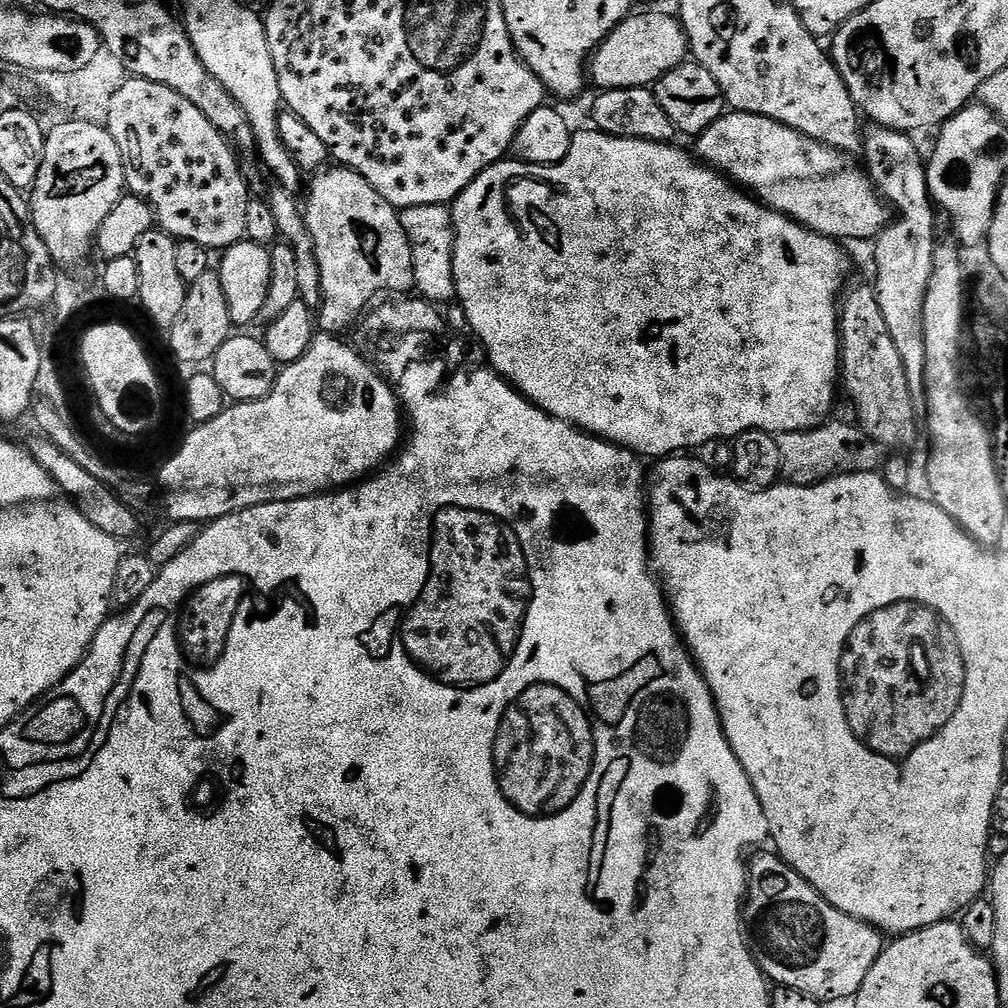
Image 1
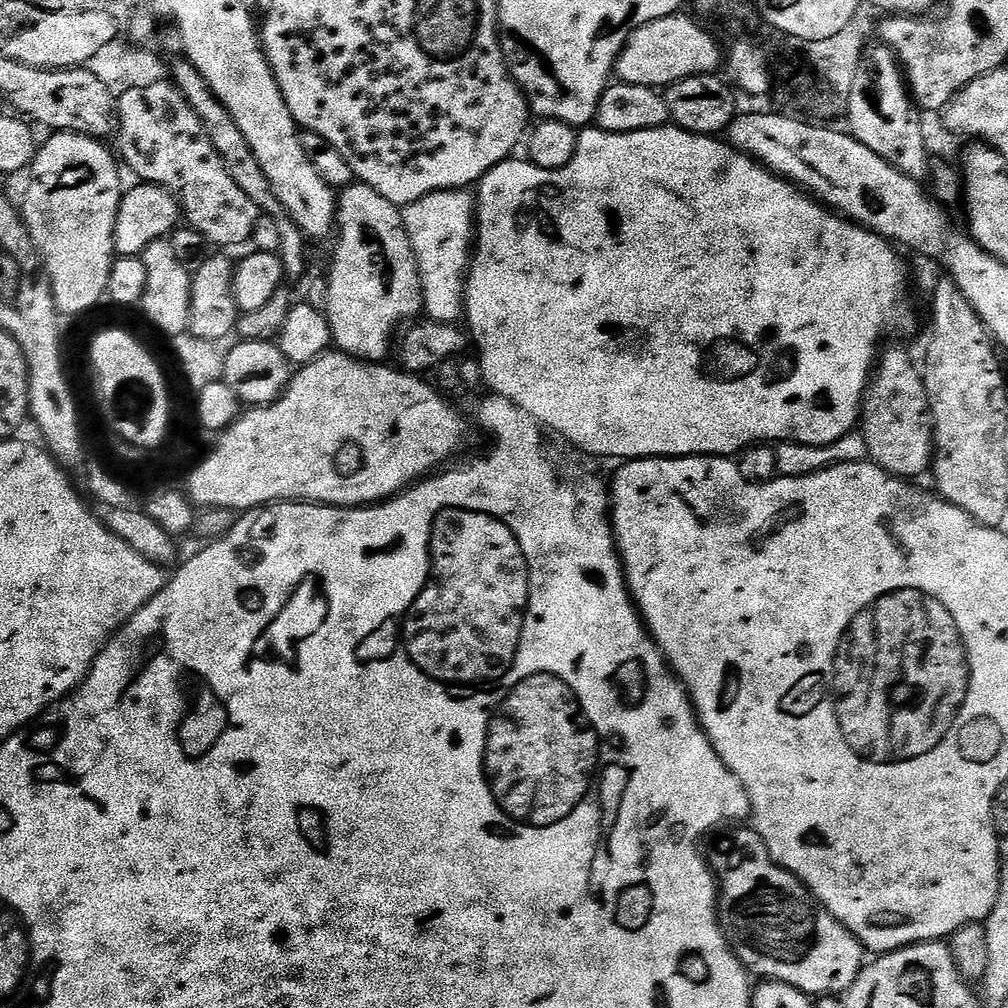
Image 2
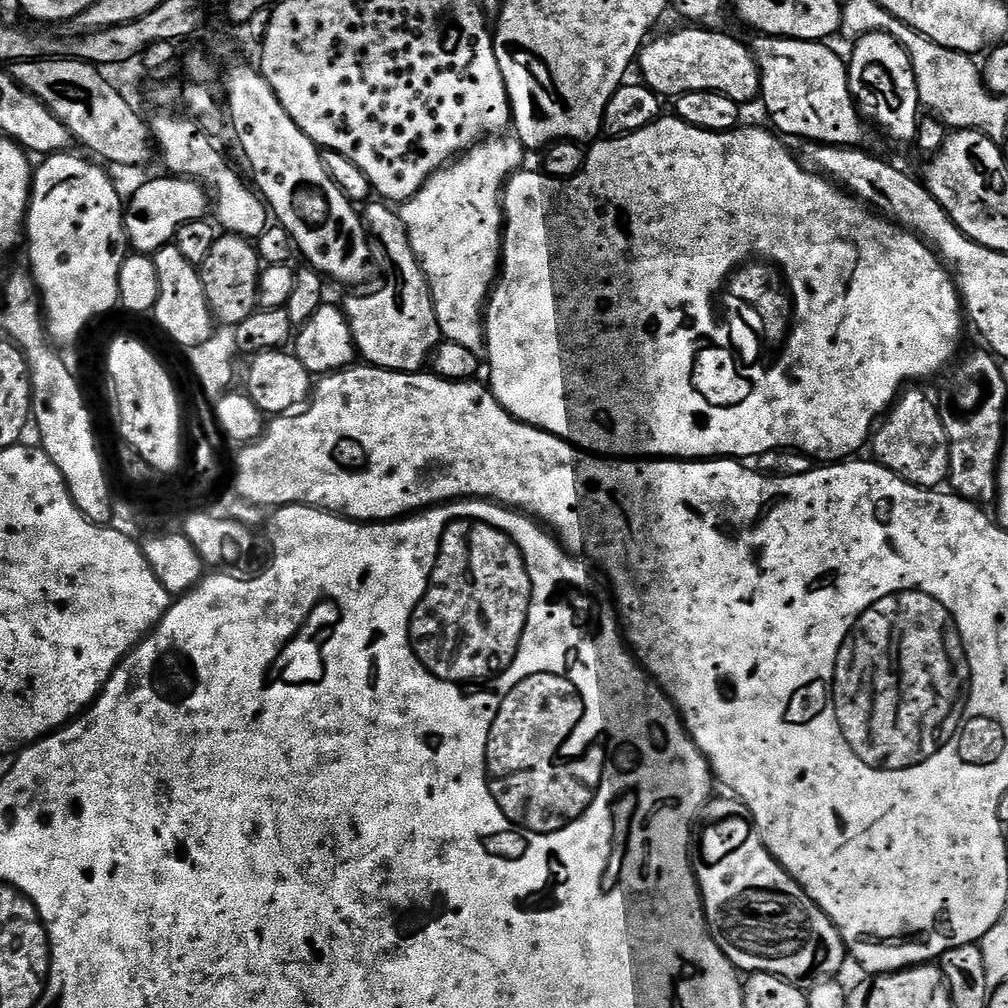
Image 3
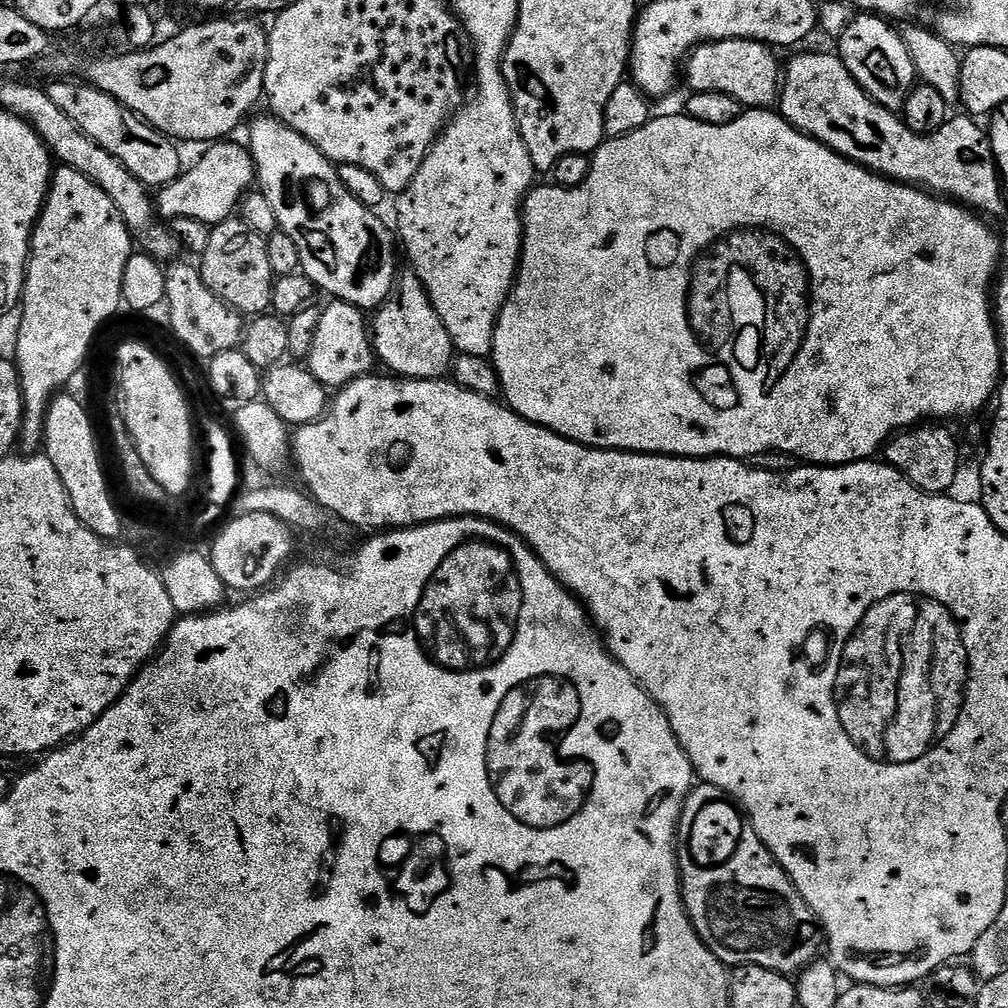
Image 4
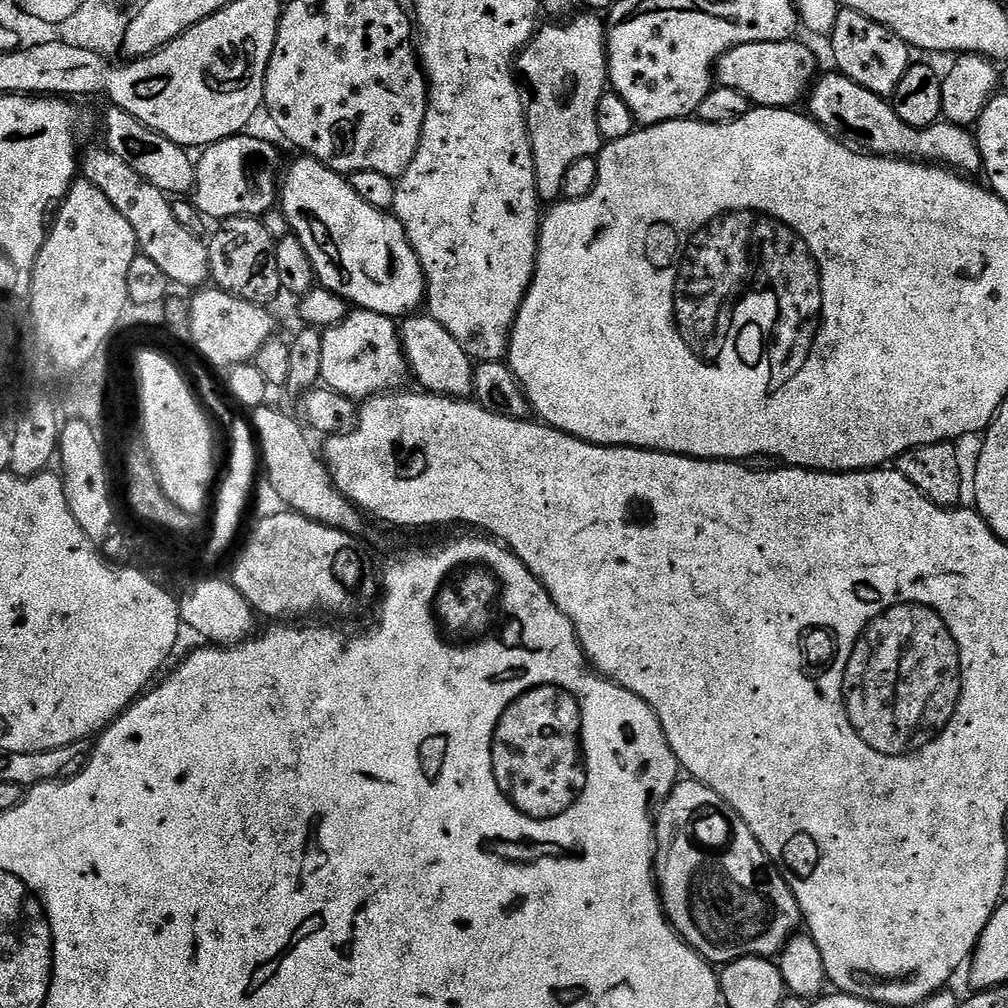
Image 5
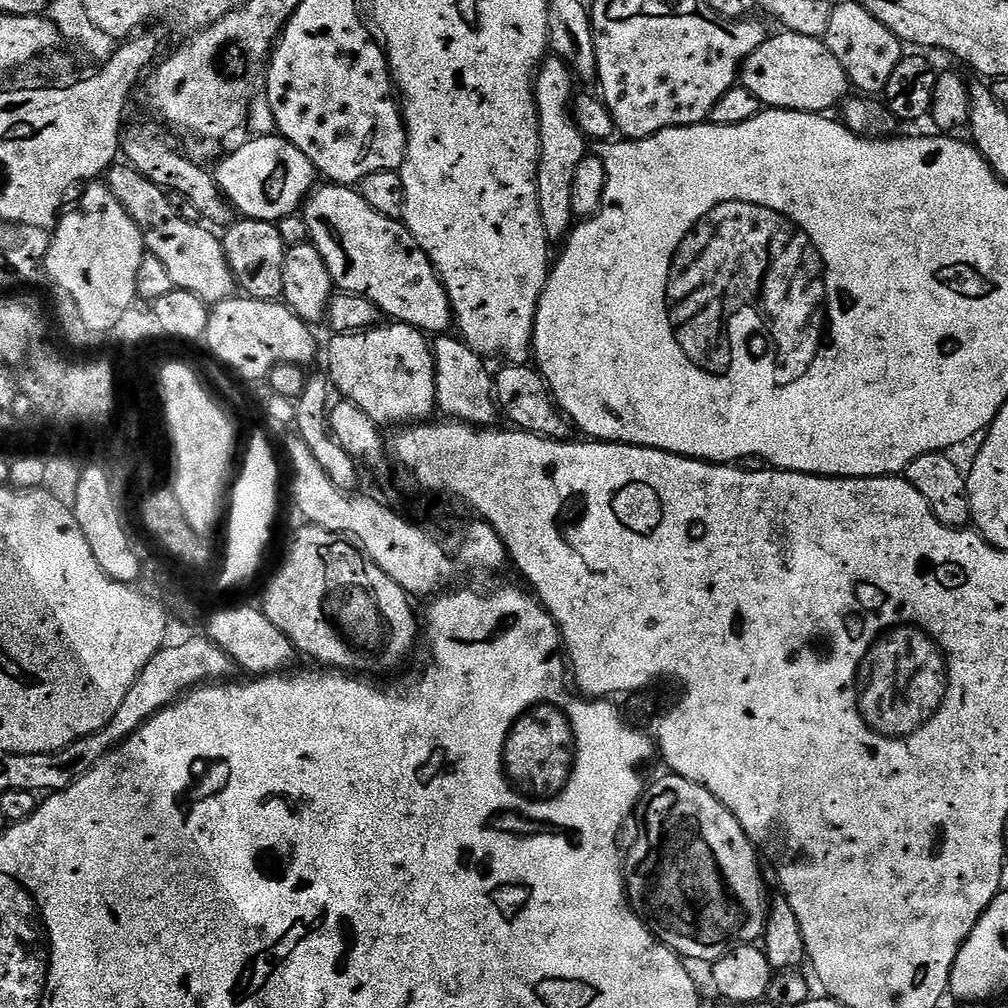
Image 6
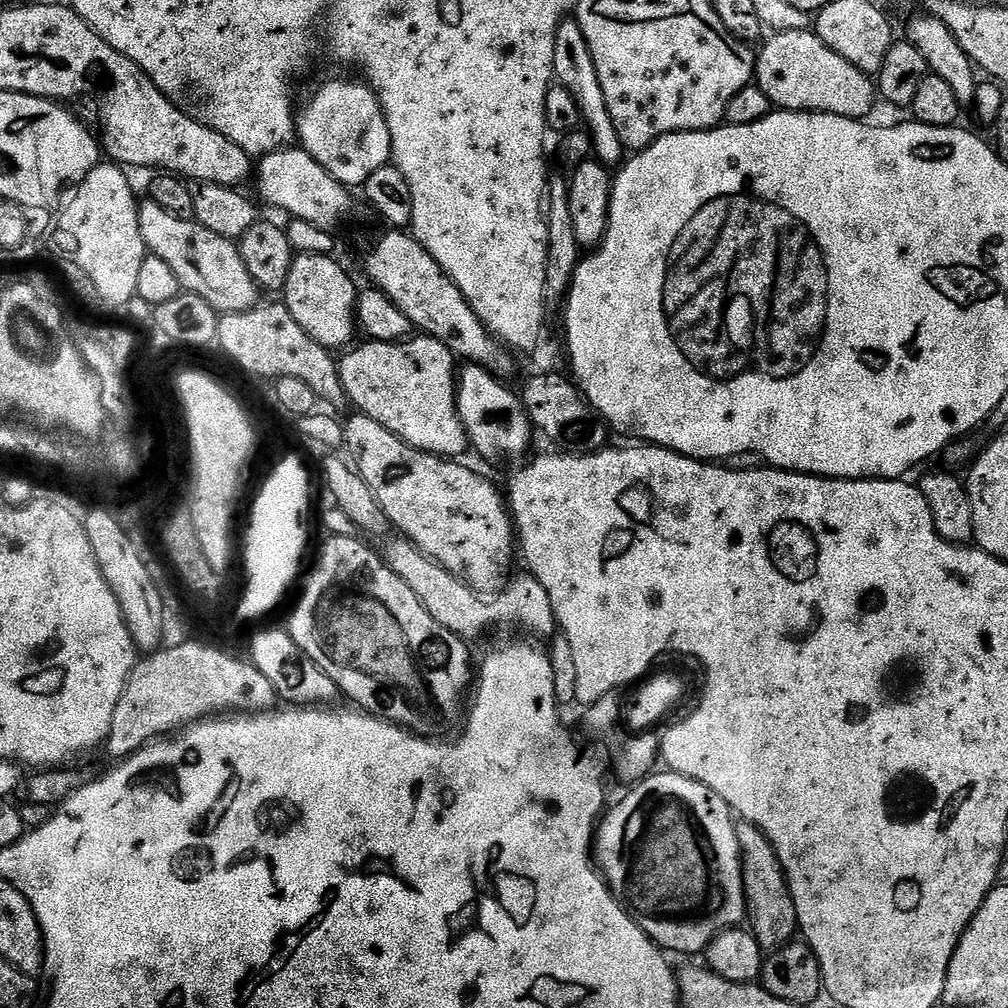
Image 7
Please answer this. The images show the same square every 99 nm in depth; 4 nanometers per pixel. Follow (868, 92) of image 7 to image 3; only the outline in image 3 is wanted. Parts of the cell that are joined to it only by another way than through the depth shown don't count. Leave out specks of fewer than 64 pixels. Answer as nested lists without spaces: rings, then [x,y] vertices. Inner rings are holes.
[[[699,26],[683,27],[669,36],[649,39],[641,48],[638,69],[647,87],[661,98],[675,98],[694,90],[717,92],[726,94],[726,98],[741,106],[759,97],[760,68],[745,41],[743,44],[735,40],[728,32],[712,32]]]

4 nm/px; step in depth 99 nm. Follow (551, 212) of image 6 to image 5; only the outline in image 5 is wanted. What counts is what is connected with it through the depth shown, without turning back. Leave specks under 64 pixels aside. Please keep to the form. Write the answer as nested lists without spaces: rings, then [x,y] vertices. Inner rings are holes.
[[[584,14],[584,15],[588,15],[588,16],[573,15],[571,18],[565,19],[563,22],[548,22],[548,23],[552,23],[552,24],[546,25],[545,28],[544,28],[544,25],[537,27],[536,33],[532,35],[532,41],[530,41],[528,43],[528,45],[526,45],[525,48],[522,49],[522,51],[520,51],[519,56],[515,57],[515,60],[514,60],[515,71],[517,73],[519,73],[519,75],[522,77],[522,80],[523,80],[522,75],[524,75],[525,81],[523,80],[523,83],[526,85],[526,88],[527,88],[526,83],[528,83],[528,88],[530,91],[532,91],[532,100],[531,100],[531,96],[530,96],[530,99],[527,101],[527,104],[526,104],[526,115],[528,118],[528,134],[532,138],[532,157],[534,158],[534,182],[536,183],[536,192],[540,196],[541,201],[544,201],[544,202],[559,201],[561,199],[561,197],[563,197],[563,194],[564,194],[564,183],[566,182],[566,174],[570,174],[570,166],[574,166],[574,162],[578,162],[578,158],[586,158],[587,156],[599,157],[600,149],[602,147],[602,137],[601,137],[600,131],[598,130],[598,102],[600,101],[601,98],[604,97],[604,93],[605,93],[606,89],[609,87],[609,83],[608,83],[608,46],[606,43],[606,24],[605,24],[605,21],[603,19],[601,19],[601,17],[600,17],[600,20],[598,17],[596,17],[599,15],[596,15],[596,14]]]

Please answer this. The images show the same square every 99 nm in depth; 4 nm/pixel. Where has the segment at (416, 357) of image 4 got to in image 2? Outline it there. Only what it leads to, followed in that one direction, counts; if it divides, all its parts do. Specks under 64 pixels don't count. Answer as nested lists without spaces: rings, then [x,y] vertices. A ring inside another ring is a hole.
[[[356,182],[339,193],[336,227],[338,235],[335,237],[336,249],[332,252],[332,269],[328,272],[328,308],[326,307],[335,347],[347,355],[355,356],[357,360],[387,361],[396,327],[415,321],[419,317],[416,315],[423,313],[426,308],[424,282],[420,277],[416,255],[410,246],[408,232],[404,229],[401,209],[382,198],[378,190]]]

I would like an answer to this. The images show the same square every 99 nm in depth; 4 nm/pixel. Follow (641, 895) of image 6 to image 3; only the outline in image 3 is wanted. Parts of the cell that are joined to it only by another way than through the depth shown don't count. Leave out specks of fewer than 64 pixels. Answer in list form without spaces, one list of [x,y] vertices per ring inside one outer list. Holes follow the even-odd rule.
[[[731,794],[723,795],[717,795],[704,805],[705,817],[720,817],[710,821],[701,832],[699,829],[694,840],[696,881],[708,932],[714,942],[718,942],[722,954],[726,954],[732,965],[744,974],[769,972],[793,982],[804,982],[812,975],[816,978],[835,977],[846,961],[846,949],[834,922],[830,922],[827,914],[810,899],[802,886],[798,886],[796,879],[775,860],[770,850],[766,850],[748,807]]]

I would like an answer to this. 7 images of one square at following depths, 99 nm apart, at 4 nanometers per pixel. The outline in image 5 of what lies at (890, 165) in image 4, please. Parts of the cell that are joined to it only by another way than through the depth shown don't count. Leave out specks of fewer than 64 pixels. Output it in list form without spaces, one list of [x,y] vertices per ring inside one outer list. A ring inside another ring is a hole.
[[[832,70],[829,76],[823,76],[810,89],[806,100],[809,108],[807,111],[816,123],[821,124],[837,140],[874,156],[931,162],[960,174],[981,171],[980,151],[976,145],[976,137],[969,129],[947,122],[912,128],[895,113],[885,97],[866,90],[839,71]]]

